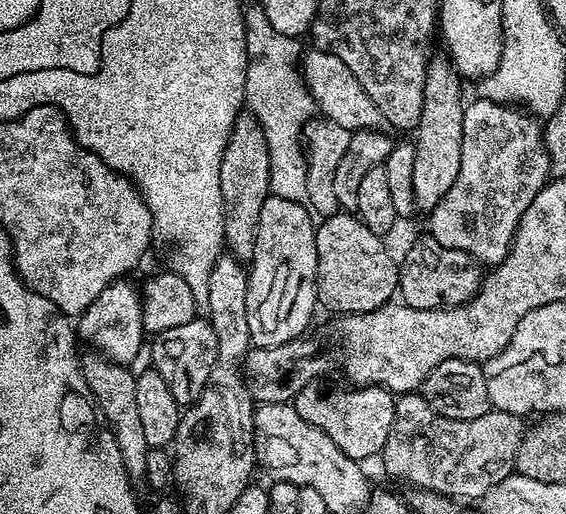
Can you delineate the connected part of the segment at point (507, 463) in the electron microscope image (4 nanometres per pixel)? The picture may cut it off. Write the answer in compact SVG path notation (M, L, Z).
M403 394L395 401L395 417L389 430L389 438L381 453L381 461L391 476L408 480L408 485L428 488L452 498L475 496L482 498L497 482L515 472L515 459L525 435L522 419L508 412L489 411L481 418L454 420L445 418L422 394Z

